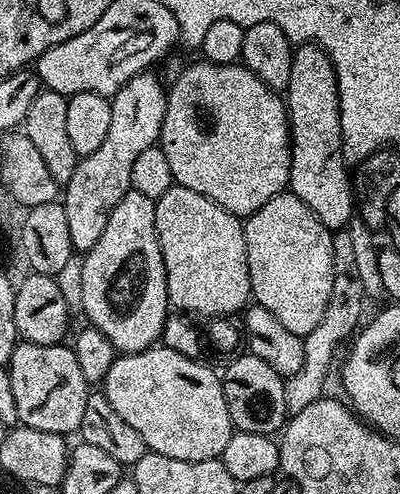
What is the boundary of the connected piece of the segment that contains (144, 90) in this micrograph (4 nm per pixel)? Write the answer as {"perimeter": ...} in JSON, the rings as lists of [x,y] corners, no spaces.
{"perimeter":[[[146,70],[130,77],[130,81],[126,81],[126,85],[122,85],[122,89],[118,89],[115,95],[111,96],[110,133],[106,133],[106,141],[102,141],[102,145],[98,145],[98,149],[94,149],[94,153],[85,155],[79,160],[74,169],[74,177],[70,177],[70,181],[63,184],[62,202],[66,209],[66,222],[70,228],[73,252],[83,253],[94,249],[98,237],[102,237],[102,233],[106,229],[106,221],[110,221],[110,213],[114,209],[114,205],[118,205],[118,201],[122,201],[124,194],[132,190],[130,172],[134,169],[134,160],[145,149],[159,144],[162,121],[166,117],[168,92],[165,84],[160,84],[159,77],[152,74],[151,70]]]}

